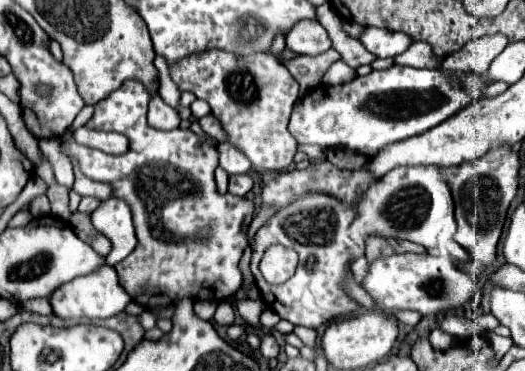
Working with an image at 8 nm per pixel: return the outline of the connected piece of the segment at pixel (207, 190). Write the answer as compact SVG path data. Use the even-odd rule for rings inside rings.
M127 80L111 92L107 98L95 104L95 114L89 120L87 128L91 130L105 130L105 132L119 132L129 138L129 150L123 156L111 156L87 146L81 146L71 136L69 140L61 140L61 150L65 156L71 156L77 160L79 170L97 182L109 182L115 188L115 196L123 198L131 212L133 212L133 224L137 234L137 248L133 254L129 254L121 264L115 266L119 274L121 286L131 294L135 302L139 302L143 308L153 310L159 306L167 306L175 302L177 298L191 296L195 300L225 300L231 294L235 294L241 288L243 274L239 270L239 260L243 256L243 250L249 246L247 242L247 226L253 220L255 206L247 198L237 198L231 194L217 194L213 172L217 168L217 148L201 138L197 138L191 130L155 130L147 124L147 104L151 100L151 94L147 92L143 82ZM167 172L179 172L181 178L189 180L193 186L175 186L171 178L165 178Z

